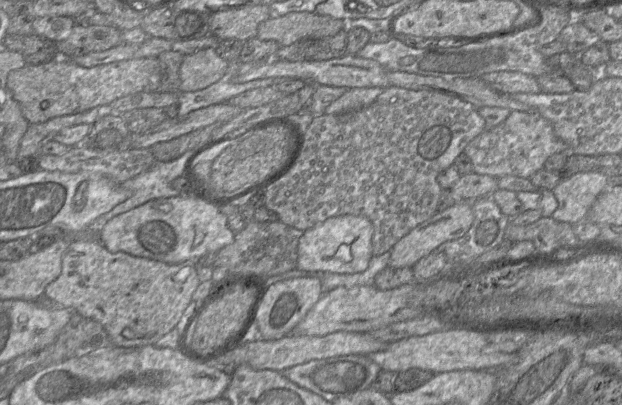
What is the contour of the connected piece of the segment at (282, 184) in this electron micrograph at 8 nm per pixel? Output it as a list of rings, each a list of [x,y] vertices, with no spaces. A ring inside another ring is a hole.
[[[389,85],[384,88],[376,100],[367,107],[342,114],[324,113],[314,116],[313,121],[303,136],[302,150],[295,165],[286,175],[265,189],[265,207],[276,212],[279,216],[279,221],[302,231],[312,228],[333,216],[344,214],[365,216],[371,220],[374,226],[372,255],[382,255],[390,251],[396,242],[408,234],[413,228],[438,212],[438,203],[442,190],[437,182],[438,174],[452,166],[456,158],[464,152],[466,145],[485,129],[487,129],[485,120],[479,115],[478,109],[471,103],[455,95],[446,94],[445,92],[437,90],[411,90]]]

